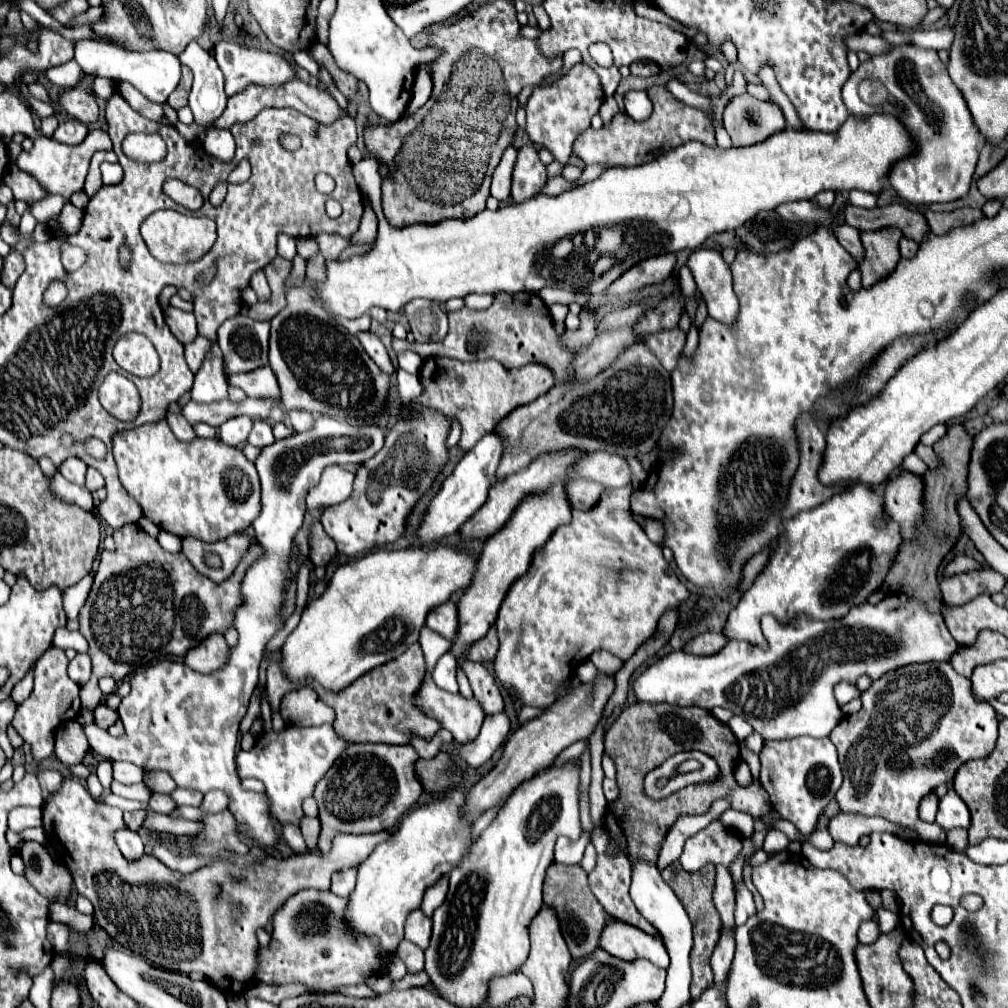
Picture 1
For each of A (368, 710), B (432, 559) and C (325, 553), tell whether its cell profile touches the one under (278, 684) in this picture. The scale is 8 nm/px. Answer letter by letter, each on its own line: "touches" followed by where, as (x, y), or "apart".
A: apart
B: touches (285, 675)
C: apart

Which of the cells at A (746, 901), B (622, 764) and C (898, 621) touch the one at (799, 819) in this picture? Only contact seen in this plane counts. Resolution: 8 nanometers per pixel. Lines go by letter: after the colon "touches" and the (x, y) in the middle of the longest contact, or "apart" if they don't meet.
A: apart
B: touches (766, 793)
C: touches (796, 737)

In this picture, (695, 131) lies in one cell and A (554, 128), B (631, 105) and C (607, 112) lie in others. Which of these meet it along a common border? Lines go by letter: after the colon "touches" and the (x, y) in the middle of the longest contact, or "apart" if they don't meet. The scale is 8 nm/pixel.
A: touches (577, 137)
B: touches (648, 116)
C: touches (611, 119)

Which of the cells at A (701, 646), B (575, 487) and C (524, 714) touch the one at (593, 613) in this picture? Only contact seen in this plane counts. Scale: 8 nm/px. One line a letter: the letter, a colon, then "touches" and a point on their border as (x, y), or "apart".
A: apart
B: touches (592, 506)
C: touches (534, 706)

